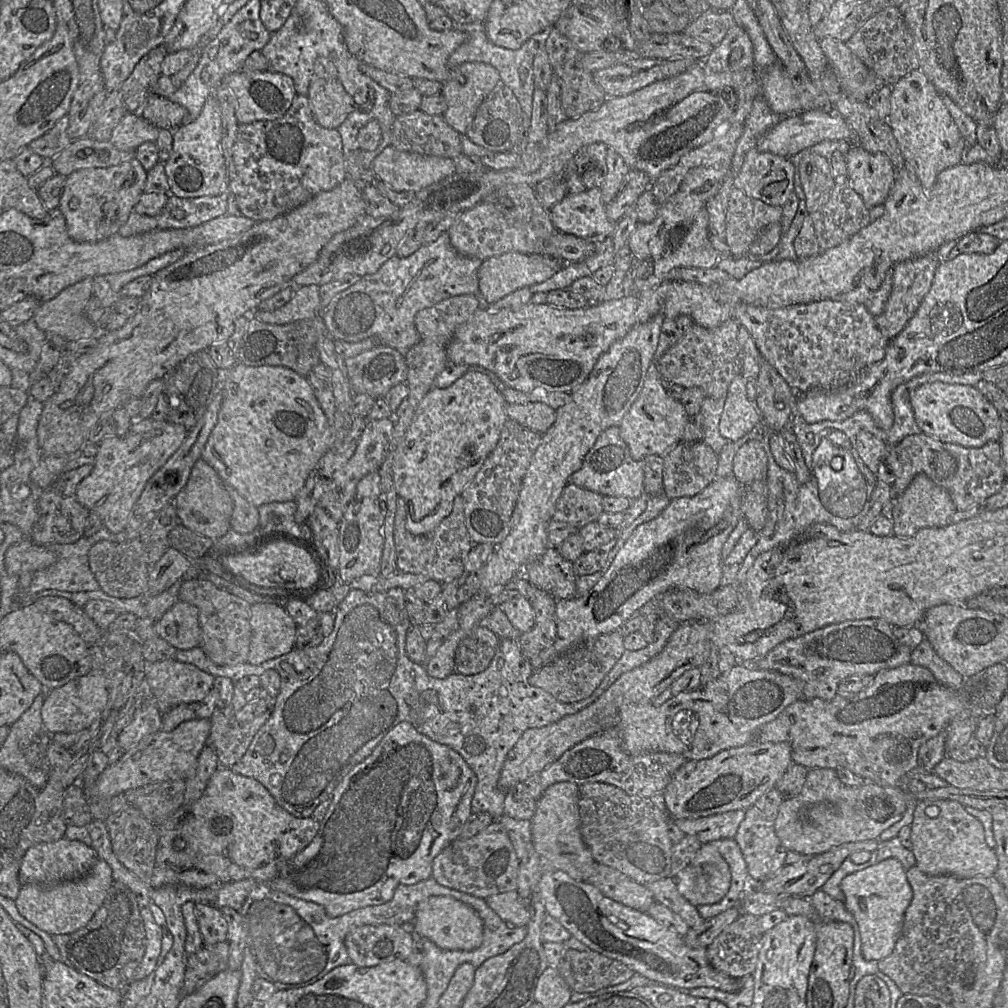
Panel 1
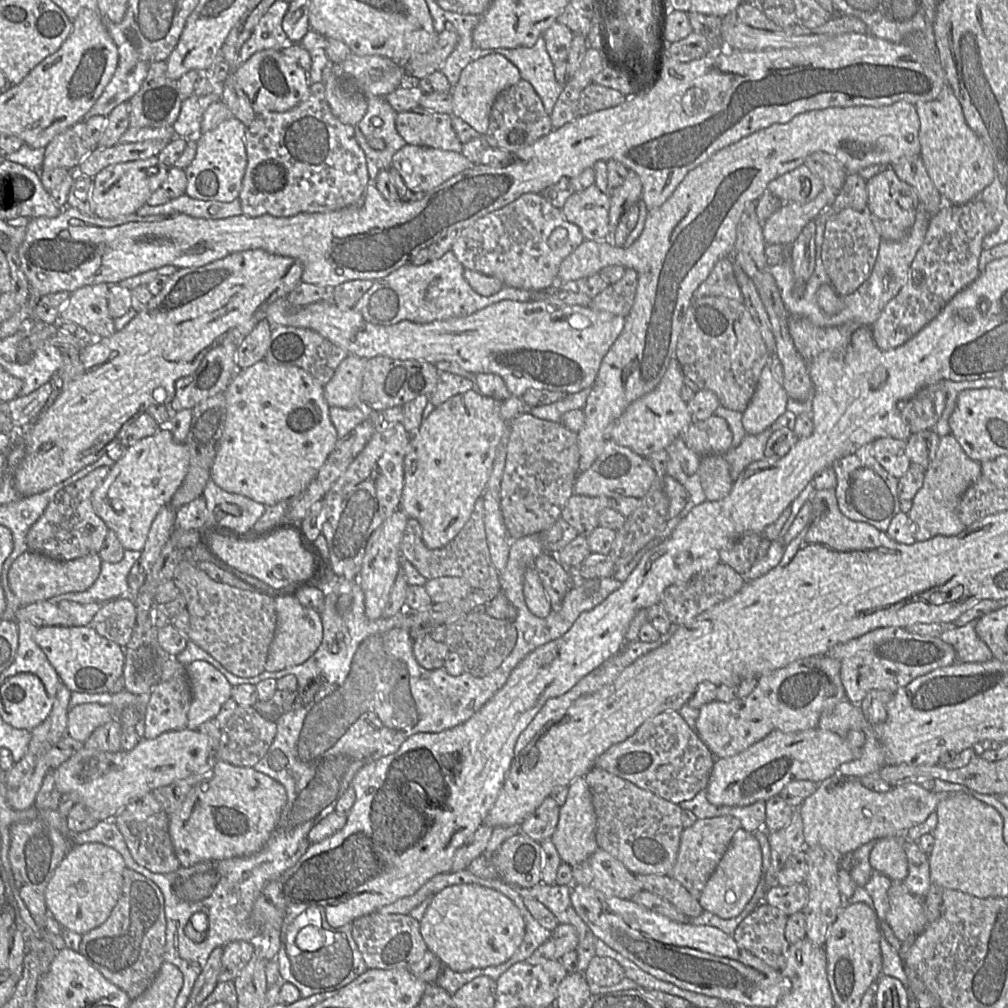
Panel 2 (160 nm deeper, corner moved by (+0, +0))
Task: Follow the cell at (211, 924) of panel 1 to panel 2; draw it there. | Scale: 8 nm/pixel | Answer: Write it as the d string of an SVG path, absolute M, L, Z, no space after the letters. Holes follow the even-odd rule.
M233 941L225 945L221 957L218 981L233 981L254 954L254 946L246 941Z

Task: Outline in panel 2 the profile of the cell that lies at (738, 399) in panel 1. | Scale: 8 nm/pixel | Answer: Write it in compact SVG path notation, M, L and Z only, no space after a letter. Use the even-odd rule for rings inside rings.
M769 363L763 368L756 390L742 413L747 435L759 434L787 411L789 396L770 369Z

